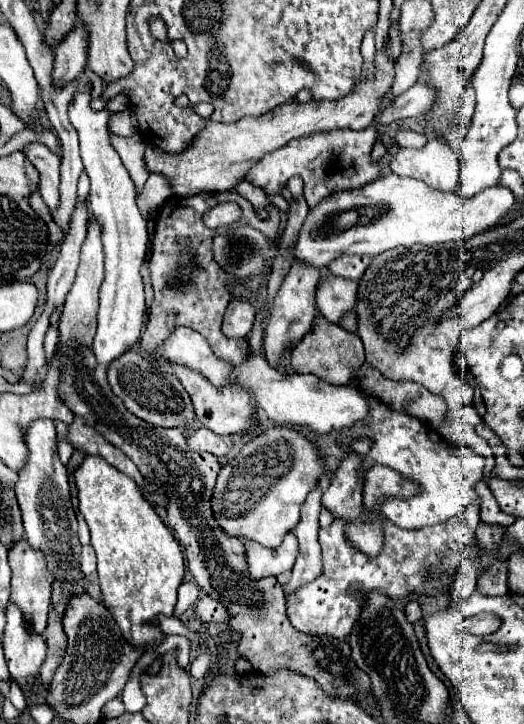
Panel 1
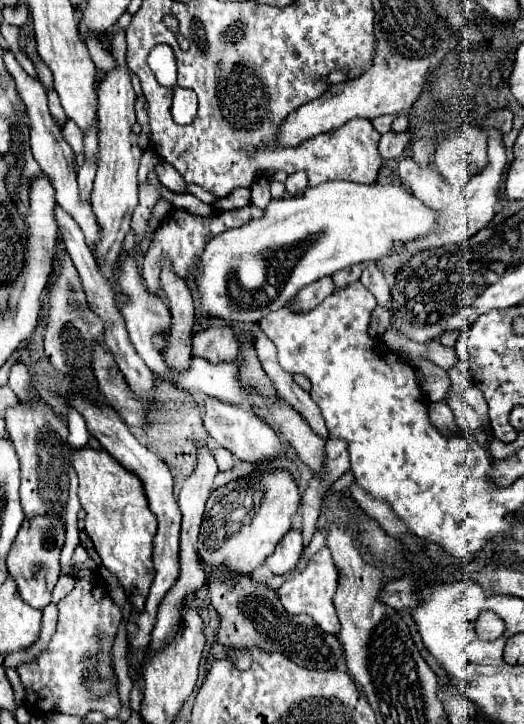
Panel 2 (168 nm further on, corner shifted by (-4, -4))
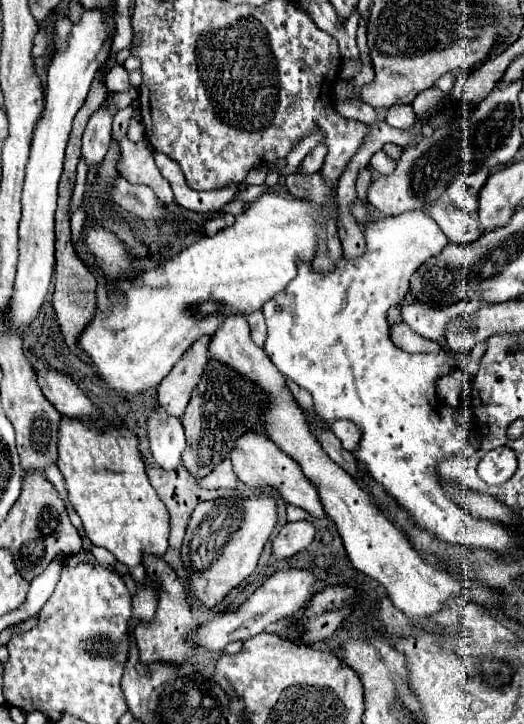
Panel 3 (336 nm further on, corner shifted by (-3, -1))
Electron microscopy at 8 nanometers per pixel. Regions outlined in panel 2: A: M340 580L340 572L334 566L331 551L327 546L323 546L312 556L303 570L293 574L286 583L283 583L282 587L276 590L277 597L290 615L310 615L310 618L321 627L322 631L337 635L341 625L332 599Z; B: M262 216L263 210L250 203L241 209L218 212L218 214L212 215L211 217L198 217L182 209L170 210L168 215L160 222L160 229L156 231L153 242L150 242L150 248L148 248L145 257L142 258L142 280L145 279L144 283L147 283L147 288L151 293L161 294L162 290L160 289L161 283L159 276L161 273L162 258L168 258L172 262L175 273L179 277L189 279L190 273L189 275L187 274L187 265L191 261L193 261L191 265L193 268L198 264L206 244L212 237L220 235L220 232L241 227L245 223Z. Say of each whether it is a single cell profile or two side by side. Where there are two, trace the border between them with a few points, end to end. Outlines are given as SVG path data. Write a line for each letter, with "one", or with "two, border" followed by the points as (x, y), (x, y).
A: one
B: one

